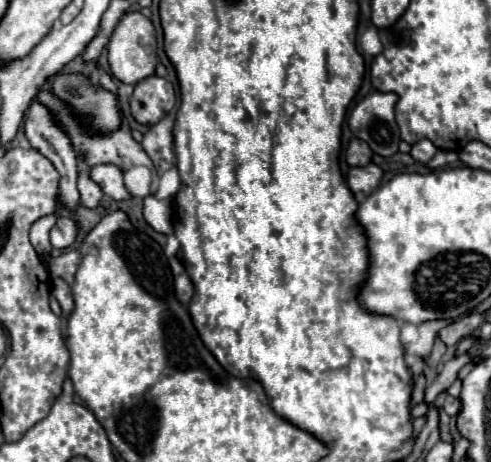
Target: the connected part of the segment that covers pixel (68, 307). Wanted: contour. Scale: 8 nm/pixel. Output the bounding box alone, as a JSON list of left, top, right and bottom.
[51,278,73,320]

